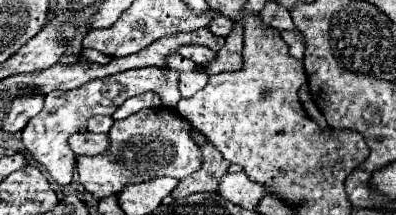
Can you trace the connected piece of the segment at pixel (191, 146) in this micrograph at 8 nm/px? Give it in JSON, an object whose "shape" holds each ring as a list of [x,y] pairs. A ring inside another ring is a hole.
{"shape":[[[147,108],[121,120],[121,158],[111,152],[79,156],[77,172],[83,188],[95,198],[119,194],[127,184],[147,182],[159,176],[187,178],[201,168],[201,148],[191,138],[189,122],[181,120],[173,108]]]}

